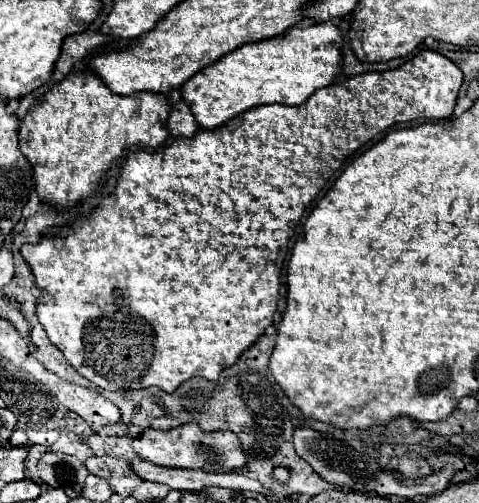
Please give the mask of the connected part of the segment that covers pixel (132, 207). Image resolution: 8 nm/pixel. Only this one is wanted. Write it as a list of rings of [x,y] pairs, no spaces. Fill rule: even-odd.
[[[420,51],[408,63],[398,69],[382,71],[382,73],[362,73],[356,77],[348,77],[340,83],[332,83],[324,89],[318,89],[308,101],[302,105],[260,105],[254,107],[226,125],[208,131],[198,129],[194,137],[174,139],[172,145],[154,151],[130,151],[126,165],[120,171],[118,185],[114,193],[104,199],[84,221],[76,221],[74,225],[64,227],[62,231],[54,231],[44,235],[44,239],[36,245],[22,245],[20,253],[30,265],[36,285],[40,289],[36,315],[48,333],[48,339],[64,353],[66,361],[88,381],[92,381],[100,389],[120,391],[120,389],[146,389],[158,387],[166,393],[176,391],[176,387],[190,377],[204,377],[216,381],[220,371],[234,365],[242,351],[256,343],[264,329],[274,323],[278,289],[280,289],[280,269],[286,259],[288,239],[292,235],[292,227],[300,221],[310,201],[320,193],[326,181],[342,167],[342,163],[354,155],[366,141],[374,139],[380,131],[414,119],[450,119],[458,91],[462,85],[462,71],[444,55],[436,51]]]

